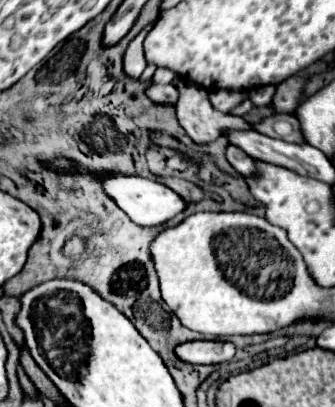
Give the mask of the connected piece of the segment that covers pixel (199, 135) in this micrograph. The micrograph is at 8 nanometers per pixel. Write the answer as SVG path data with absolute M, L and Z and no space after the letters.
M176 80L176 88L180 92L174 104L176 116L194 142L212 142L226 130L254 130L244 118L214 110L210 94L204 88L196 88L188 80Z

